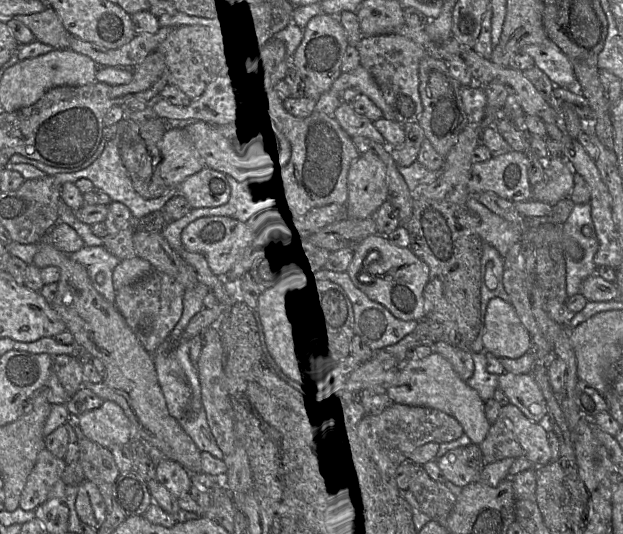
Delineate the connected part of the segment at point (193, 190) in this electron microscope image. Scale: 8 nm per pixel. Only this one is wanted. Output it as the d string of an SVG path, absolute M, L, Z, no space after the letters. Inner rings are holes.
M210 168L188 177L180 186L180 194L193 209L225 205L230 200L231 192L228 175Z

